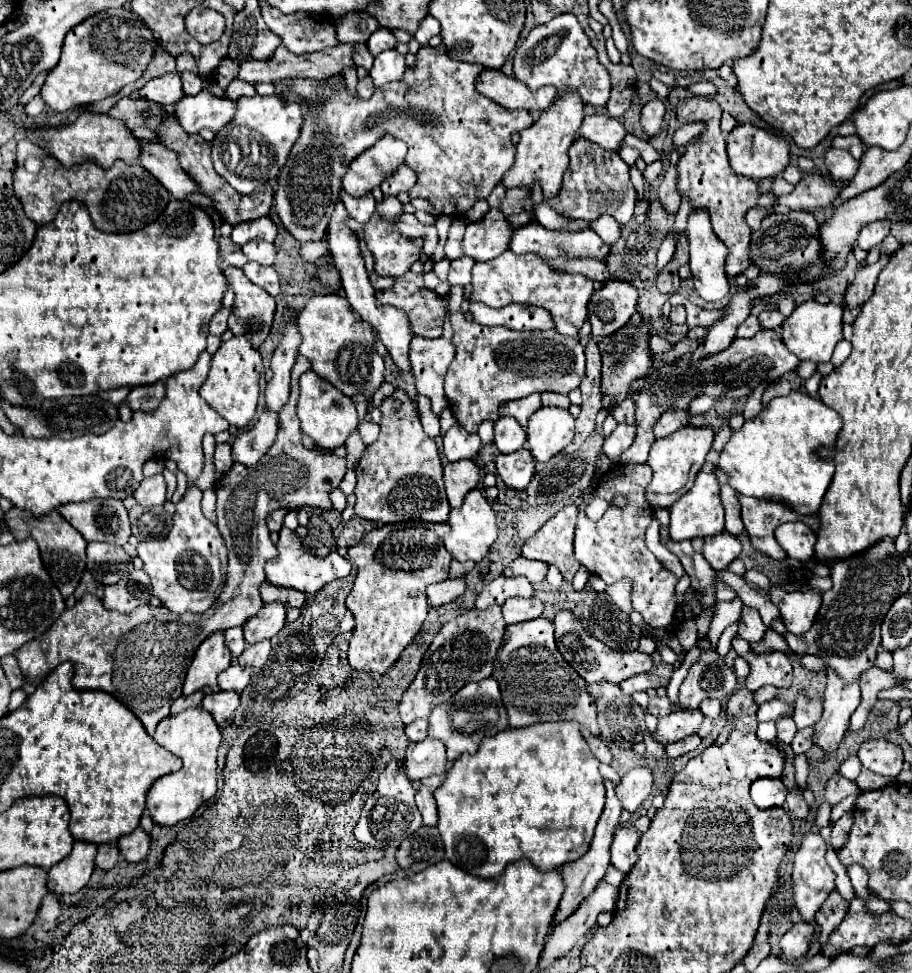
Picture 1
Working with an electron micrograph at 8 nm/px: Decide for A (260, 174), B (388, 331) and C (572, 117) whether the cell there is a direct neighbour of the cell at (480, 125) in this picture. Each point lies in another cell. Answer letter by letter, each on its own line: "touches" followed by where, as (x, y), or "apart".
A: touches (294, 141)
B: touches (328, 221)
C: touches (513, 162)

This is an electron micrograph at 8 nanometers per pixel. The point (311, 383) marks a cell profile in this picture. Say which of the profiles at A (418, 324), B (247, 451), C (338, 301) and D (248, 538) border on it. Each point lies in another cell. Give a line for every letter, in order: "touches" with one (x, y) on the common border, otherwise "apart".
A: apart
B: apart
C: touches (330, 383)
D: touches (297, 400)

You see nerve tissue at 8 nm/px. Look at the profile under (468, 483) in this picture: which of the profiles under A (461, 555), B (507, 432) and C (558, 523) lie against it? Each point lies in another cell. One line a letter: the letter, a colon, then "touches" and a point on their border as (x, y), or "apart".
A: touches (464, 497)
B: apart
C: apart

